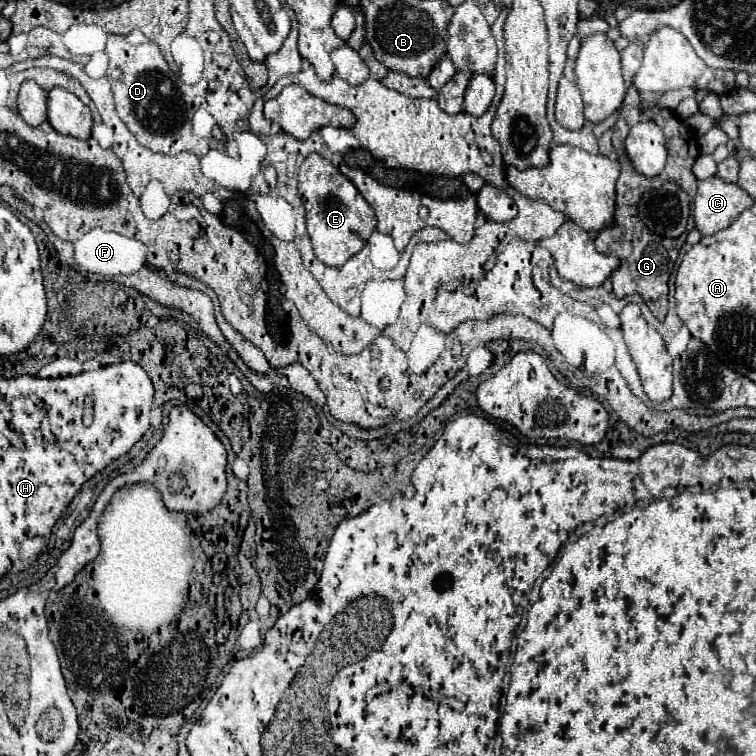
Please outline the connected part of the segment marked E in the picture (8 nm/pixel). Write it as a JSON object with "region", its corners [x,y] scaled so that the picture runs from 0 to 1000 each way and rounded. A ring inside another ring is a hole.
{"region":[[[410,204],[394,225],[394,257],[405,275],[405,302],[418,341],[431,352],[452,352],[471,339],[497,302],[497,283],[471,246],[429,206]]]}

